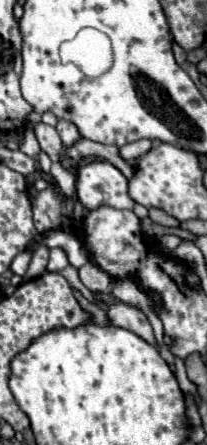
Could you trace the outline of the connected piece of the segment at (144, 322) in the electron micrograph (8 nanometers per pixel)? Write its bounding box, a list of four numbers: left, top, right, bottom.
[101,294,157,346]

